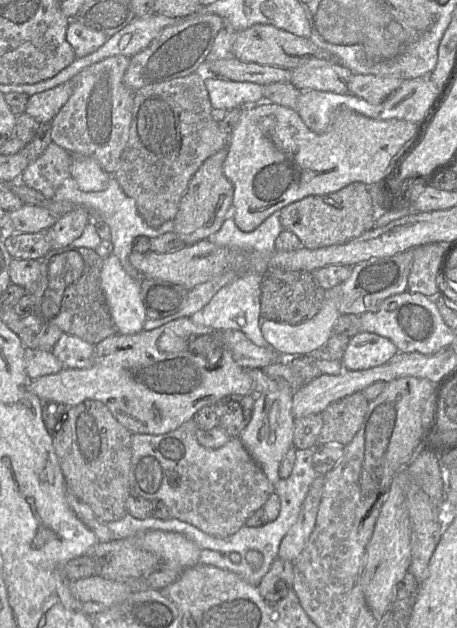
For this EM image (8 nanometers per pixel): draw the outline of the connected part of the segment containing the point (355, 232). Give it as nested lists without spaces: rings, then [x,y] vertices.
[[[354,182],[330,194],[307,196],[282,208],[280,223],[283,229],[294,233],[305,248],[317,249],[343,244],[375,227],[378,212],[369,187],[364,183]]]

